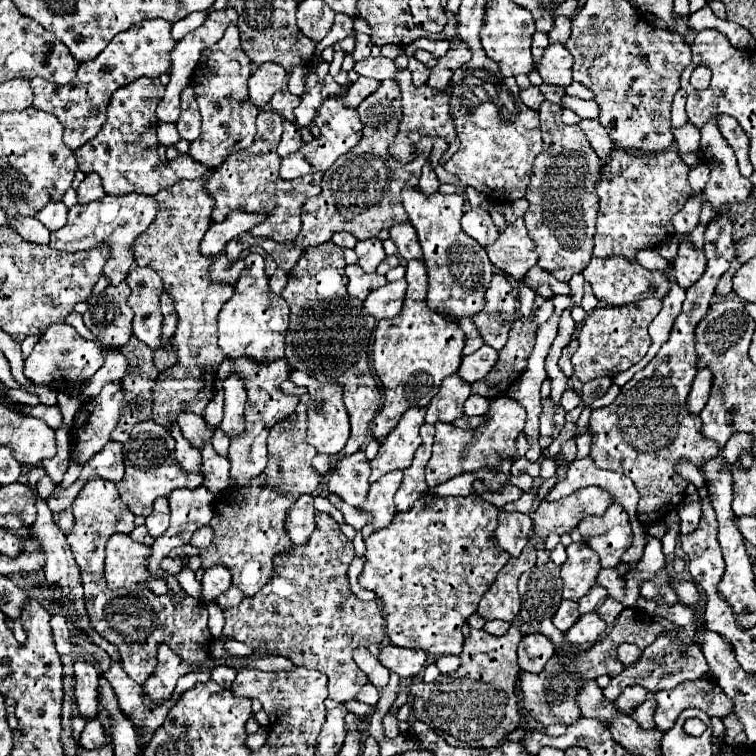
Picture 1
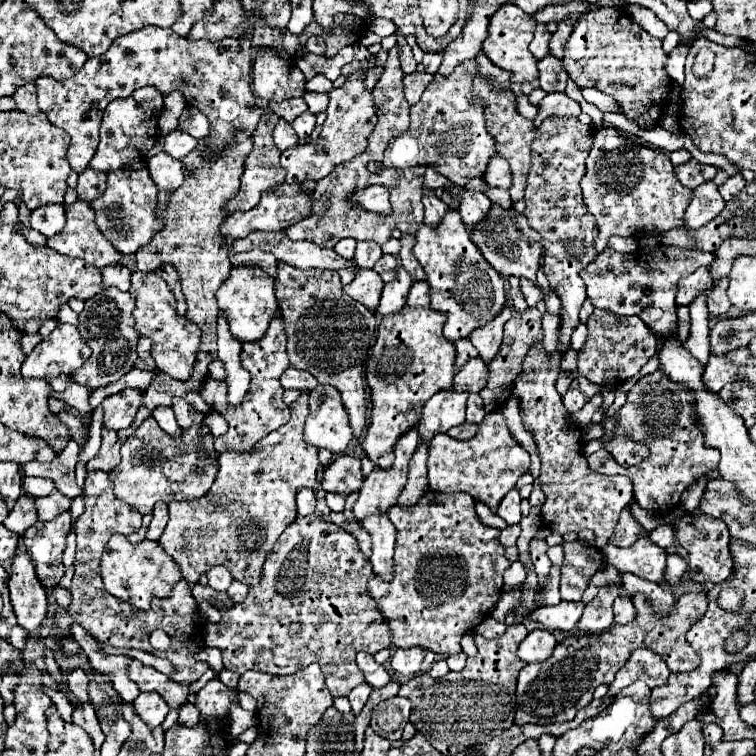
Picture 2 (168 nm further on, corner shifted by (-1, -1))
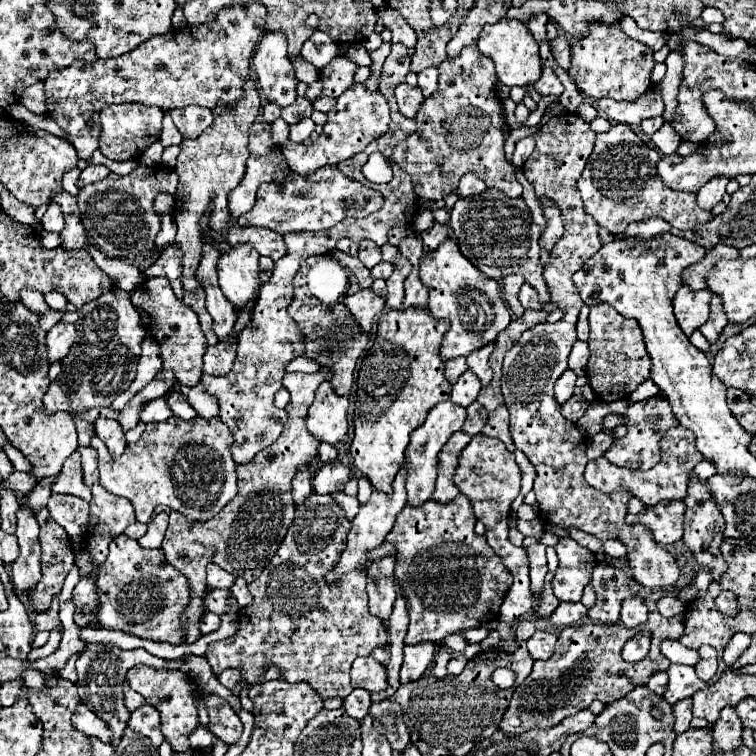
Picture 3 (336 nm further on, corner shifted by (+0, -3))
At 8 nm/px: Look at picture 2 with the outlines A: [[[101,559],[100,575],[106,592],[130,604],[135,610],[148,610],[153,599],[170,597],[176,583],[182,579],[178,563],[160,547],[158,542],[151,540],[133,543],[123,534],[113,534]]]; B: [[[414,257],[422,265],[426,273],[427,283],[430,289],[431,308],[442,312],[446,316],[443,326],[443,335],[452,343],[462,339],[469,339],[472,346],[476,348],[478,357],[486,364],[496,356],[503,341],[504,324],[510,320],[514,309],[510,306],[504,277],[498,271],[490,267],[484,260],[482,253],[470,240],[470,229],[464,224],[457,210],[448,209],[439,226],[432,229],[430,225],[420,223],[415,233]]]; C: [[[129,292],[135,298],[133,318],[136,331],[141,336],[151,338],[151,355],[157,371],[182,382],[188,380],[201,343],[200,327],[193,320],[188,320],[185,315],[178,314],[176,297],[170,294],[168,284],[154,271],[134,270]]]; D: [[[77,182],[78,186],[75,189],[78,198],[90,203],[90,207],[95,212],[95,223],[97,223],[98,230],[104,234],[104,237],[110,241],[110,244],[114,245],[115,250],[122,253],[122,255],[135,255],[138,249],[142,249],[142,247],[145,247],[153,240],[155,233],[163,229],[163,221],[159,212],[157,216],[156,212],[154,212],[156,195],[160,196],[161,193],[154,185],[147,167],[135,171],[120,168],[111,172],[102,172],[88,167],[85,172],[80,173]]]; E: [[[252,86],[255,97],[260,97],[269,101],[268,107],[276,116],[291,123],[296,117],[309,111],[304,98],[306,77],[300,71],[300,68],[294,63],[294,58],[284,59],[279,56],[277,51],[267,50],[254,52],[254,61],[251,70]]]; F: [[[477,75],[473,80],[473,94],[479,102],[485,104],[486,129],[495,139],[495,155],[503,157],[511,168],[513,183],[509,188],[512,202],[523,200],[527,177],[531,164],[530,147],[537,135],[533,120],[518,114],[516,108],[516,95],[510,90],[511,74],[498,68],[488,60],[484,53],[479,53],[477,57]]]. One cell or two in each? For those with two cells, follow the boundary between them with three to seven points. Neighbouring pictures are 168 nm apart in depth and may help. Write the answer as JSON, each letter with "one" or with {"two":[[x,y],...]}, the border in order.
{"A":"one","B":{"two":[[509,304],[505,304],[492,319],[477,327],[470,334],[469,338]]},"C":"one","D":{"two":[[107,172],[102,193],[89,202]]},"E":{"two":[[300,97],[291,97],[281,101],[269,101]]},"F":"one"}

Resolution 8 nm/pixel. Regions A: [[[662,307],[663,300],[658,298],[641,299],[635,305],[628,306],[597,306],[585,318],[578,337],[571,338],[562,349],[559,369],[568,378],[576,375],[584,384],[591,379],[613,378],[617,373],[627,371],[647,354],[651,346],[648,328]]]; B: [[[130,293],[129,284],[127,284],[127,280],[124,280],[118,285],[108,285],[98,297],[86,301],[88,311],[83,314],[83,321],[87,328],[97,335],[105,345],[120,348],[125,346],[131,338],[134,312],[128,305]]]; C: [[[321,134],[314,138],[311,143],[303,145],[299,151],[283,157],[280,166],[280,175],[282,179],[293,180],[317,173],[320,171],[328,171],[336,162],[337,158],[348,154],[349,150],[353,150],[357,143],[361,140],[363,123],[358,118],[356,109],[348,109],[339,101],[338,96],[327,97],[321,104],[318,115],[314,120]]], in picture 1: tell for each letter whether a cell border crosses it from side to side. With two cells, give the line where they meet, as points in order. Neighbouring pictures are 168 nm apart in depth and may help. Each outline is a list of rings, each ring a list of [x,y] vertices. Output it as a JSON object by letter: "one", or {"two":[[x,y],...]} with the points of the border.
{"A":{"two":[[578,337],[576,349],[570,357],[574,374]]},"B":"one","C":"one"}

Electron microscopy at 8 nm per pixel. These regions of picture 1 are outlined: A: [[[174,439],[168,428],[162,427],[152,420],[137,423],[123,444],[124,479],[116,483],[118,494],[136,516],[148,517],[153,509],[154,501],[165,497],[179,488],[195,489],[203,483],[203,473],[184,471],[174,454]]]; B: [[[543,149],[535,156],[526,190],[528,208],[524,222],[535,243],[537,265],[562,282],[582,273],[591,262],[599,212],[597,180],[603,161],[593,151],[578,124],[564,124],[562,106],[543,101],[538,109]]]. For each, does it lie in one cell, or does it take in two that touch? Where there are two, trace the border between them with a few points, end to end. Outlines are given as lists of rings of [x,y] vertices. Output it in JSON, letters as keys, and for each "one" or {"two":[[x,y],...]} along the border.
{"A":"one","B":"one"}

